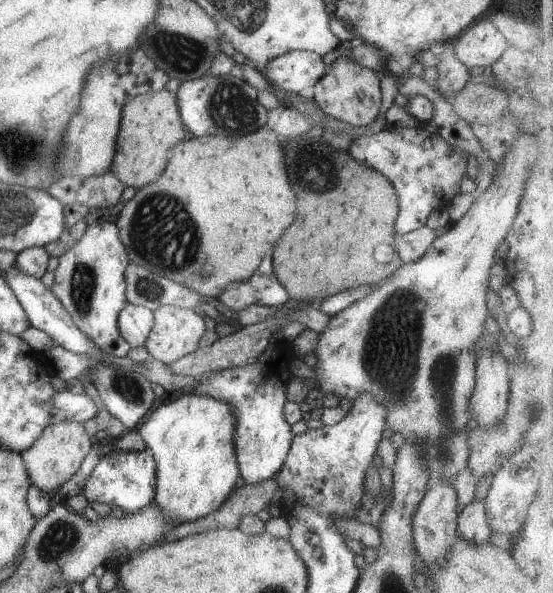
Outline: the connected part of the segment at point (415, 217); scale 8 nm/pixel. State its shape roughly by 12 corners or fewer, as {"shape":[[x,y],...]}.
{"shape":[[424,125],[354,134],[349,155],[384,174],[397,236],[444,209],[468,152]]}

